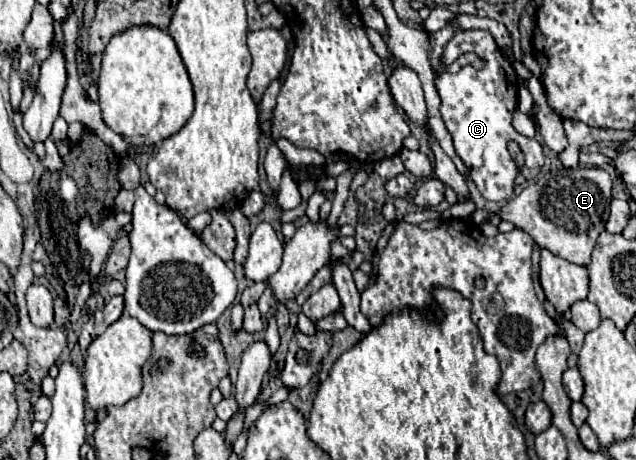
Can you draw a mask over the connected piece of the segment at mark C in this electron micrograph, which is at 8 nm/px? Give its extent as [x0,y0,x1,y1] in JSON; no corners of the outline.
[436,30,544,202]

